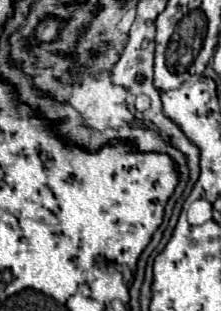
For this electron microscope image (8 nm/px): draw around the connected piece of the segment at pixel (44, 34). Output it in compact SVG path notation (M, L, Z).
M45 19L37 29L37 37L43 41L53 41L57 35L57 29L59 29L59 23L55 23L53 19Z

